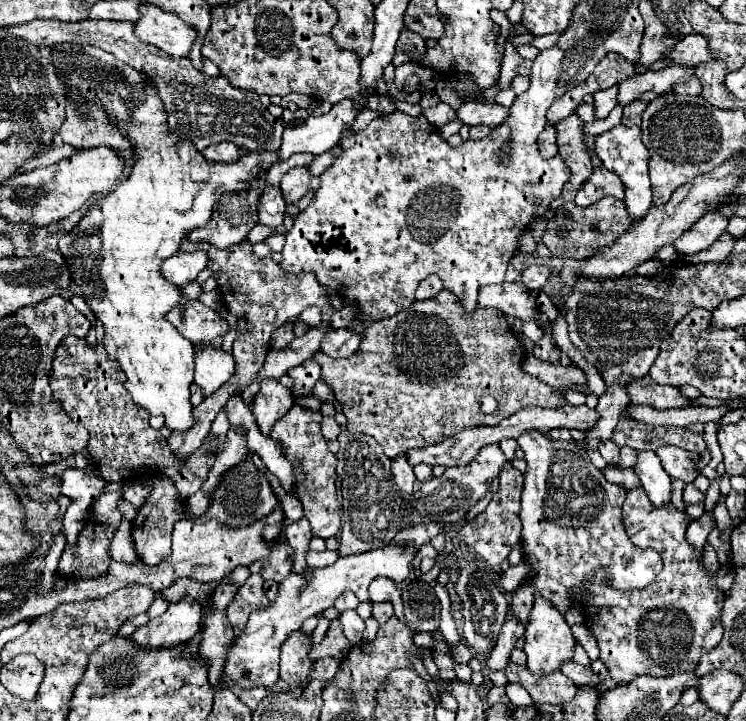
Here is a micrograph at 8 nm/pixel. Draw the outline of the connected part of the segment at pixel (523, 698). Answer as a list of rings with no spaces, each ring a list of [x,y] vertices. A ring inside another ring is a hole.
[[[506,683],[506,695],[514,705],[532,705],[528,691],[518,683]]]

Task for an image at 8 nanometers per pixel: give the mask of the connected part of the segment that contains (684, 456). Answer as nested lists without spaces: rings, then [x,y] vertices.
[[[660,447],[654,453],[662,459],[662,465],[670,477],[682,479],[684,483],[692,483],[696,479],[698,473],[696,473],[694,465],[698,463],[700,455],[684,451],[680,447]]]

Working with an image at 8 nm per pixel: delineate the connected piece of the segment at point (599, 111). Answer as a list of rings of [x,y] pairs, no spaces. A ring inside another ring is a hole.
[[[616,85],[604,91],[596,91],[594,105],[596,105],[596,117],[604,119],[616,107]]]

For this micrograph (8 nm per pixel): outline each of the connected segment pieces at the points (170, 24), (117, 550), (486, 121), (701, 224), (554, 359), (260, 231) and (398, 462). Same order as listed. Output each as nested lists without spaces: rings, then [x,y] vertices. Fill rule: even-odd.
[[[150,3],[142,5],[140,13],[142,17],[136,23],[136,37],[140,41],[156,45],[170,57],[188,57],[190,45],[196,39],[196,29],[192,29],[192,25]]]
[[[126,517],[122,519],[122,525],[118,527],[116,531],[116,537],[112,539],[112,545],[110,545],[110,557],[116,559],[116,561],[136,561],[138,555],[134,551],[134,545],[132,545],[132,533],[130,533],[130,525],[132,521],[128,521]]]
[[[468,101],[458,109],[458,121],[462,121],[462,125],[488,125],[488,127],[498,127],[504,117],[508,117],[509,108],[502,105],[488,105],[488,103],[480,103],[480,101]]]
[[[718,211],[706,213],[696,225],[692,225],[692,229],[688,229],[674,243],[674,247],[680,255],[694,255],[698,251],[704,251],[720,237],[720,233],[726,229],[726,225],[728,225],[728,219],[722,217]]]
[[[544,333],[544,339],[540,339],[534,345],[534,357],[542,359],[542,361],[550,361],[550,363],[558,363],[560,361],[560,353],[556,351],[550,333]]]
[[[259,224],[254,226],[250,233],[248,234],[248,240],[251,241],[251,244],[261,243],[268,236],[276,233],[276,229],[271,227],[266,227],[265,225]]]
[[[400,453],[394,461],[392,461],[392,473],[394,473],[394,479],[396,479],[396,485],[402,489],[402,493],[406,495],[412,495],[414,493],[414,471],[412,471],[412,465],[406,461],[406,455]]]

